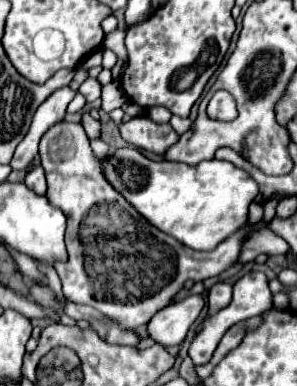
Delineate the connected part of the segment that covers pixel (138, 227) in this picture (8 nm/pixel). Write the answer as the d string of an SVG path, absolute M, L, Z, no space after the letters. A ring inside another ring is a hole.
M66 121L56 123L40 141L40 159L48 181L46 199L50 201L50 205L58 207L68 217L68 227L66 227L68 259L54 263L54 269L58 271L62 281L62 293L68 301L98 309L104 317L116 321L120 329L128 331L146 325L156 311L164 309L174 301L174 297L188 279L194 283L204 281L232 267L238 259L242 241L246 239L248 231L252 231L250 227L244 227L238 233L232 233L214 251L194 251L182 245L180 241L176 241L174 237L168 237L166 233L158 231L132 205L128 205L126 199L120 193L116 193L112 185L108 185L108 181L102 177L100 161L92 153L90 141L80 123L66 123ZM100 209L106 213L104 217L96 213Z

